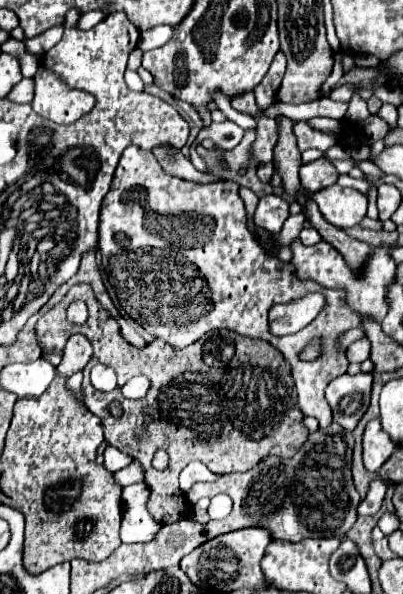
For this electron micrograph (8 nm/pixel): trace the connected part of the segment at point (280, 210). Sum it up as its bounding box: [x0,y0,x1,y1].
[255,195,289,233]

